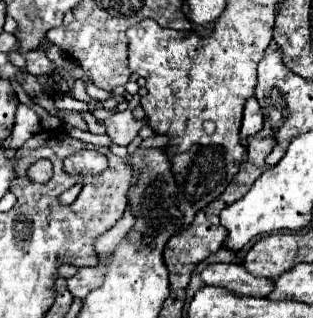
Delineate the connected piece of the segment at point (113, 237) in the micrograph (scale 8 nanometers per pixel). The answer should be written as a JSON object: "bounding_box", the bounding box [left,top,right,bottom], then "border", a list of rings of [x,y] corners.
{"bounding_box":[94,209,134,257],"border":[[[126,209],[124,217],[118,219],[118,223],[96,241],[96,245],[94,245],[94,247],[96,247],[96,253],[98,253],[100,257],[102,257],[104,251],[110,253],[110,249],[114,249],[114,245],[126,235],[126,231],[130,231],[130,225],[132,225],[132,223],[134,223],[134,215],[130,213],[130,209]]]}

